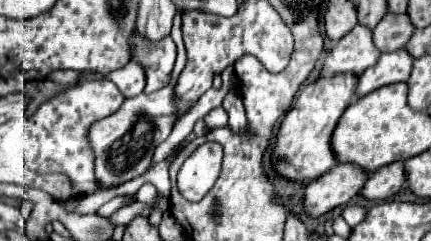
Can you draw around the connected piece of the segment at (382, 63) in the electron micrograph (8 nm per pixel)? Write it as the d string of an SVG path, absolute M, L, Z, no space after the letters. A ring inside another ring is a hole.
M405 49L395 51L395 53L383 53L375 67L369 67L361 73L359 85L355 91L355 99L365 97L367 93L371 93L383 85L407 81L409 71L413 69L413 61L415 59Z

